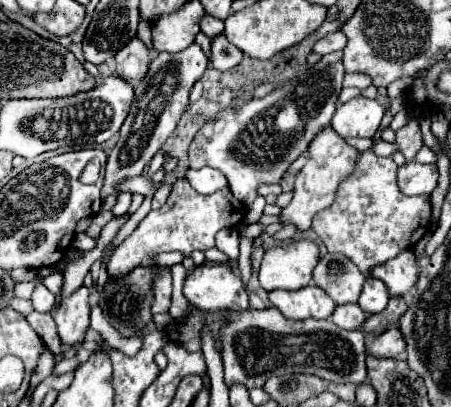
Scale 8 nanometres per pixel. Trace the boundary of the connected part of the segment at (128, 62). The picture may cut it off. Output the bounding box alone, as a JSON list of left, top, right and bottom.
[114,36,150,84]

